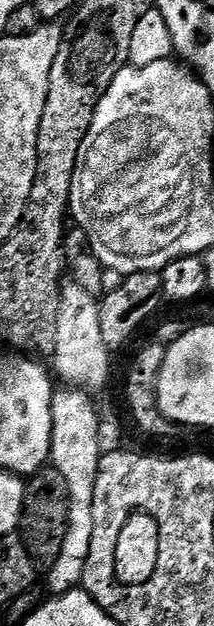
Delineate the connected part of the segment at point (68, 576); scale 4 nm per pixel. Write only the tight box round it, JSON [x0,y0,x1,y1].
[46,387,100,596]

